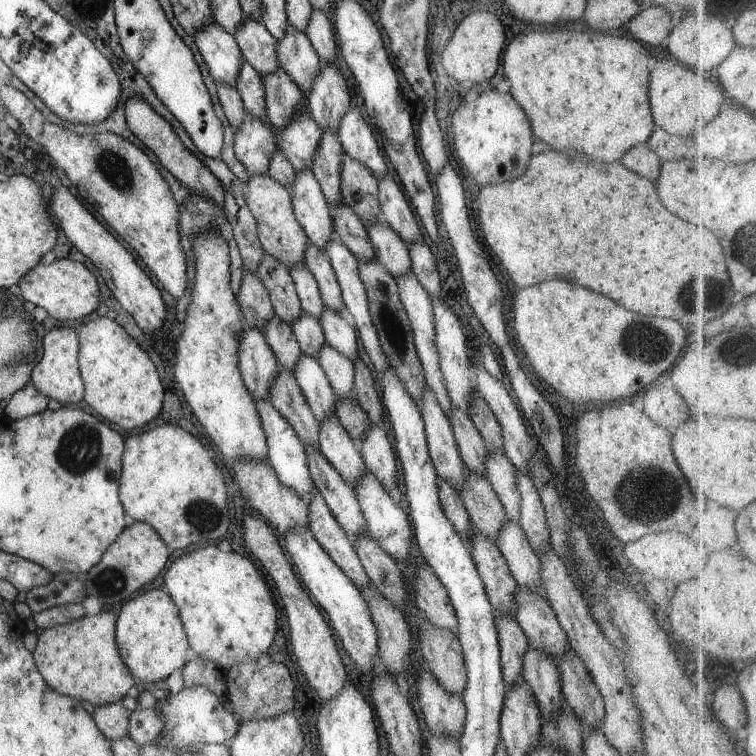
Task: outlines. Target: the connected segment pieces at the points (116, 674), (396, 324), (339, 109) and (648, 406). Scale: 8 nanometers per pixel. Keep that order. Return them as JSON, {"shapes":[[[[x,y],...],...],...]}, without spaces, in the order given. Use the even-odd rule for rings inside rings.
{"shapes":[[[[103,609],[94,616],[86,613],[82,620],[75,620],[68,624],[56,625],[54,628],[44,629],[38,636],[33,659],[36,666],[46,681],[46,684],[64,696],[90,702],[94,707],[106,706],[107,704],[120,703],[124,696],[134,692],[138,681],[126,668],[124,661],[120,658],[116,646],[115,622],[117,613],[115,609]]],[[[378,261],[359,262],[358,270],[364,288],[366,288],[372,322],[378,332],[382,350],[389,360],[390,366],[396,370],[398,378],[402,380],[406,392],[418,404],[422,394],[429,388],[426,385],[423,368],[415,349],[412,327],[404,310],[404,304],[400,300],[400,290],[398,289],[397,281],[386,272]]],[[[334,64],[321,66],[314,78],[312,90],[306,95],[310,116],[322,132],[330,130],[337,134],[344,113],[350,110],[350,92],[343,72]]],[[[672,365],[659,379],[651,382],[643,391],[628,396],[618,402],[630,402],[634,410],[644,412],[650,420],[667,428],[672,434],[681,424],[691,418],[687,402],[674,393],[674,384],[670,382],[670,374],[674,370]]]]}

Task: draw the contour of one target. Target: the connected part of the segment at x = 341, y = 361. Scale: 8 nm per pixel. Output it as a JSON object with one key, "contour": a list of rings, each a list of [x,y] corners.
{"contour":[[[324,344],[318,360],[328,377],[328,382],[332,386],[336,398],[354,400],[355,368],[353,362],[350,362],[350,358],[346,358],[332,346]]]}

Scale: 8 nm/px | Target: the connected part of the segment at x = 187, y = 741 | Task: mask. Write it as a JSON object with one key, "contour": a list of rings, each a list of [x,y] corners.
{"contour":[[[195,685],[184,687],[178,694],[168,694],[166,700],[156,704],[158,712],[164,716],[166,734],[160,736],[158,744],[176,748],[181,751],[194,749],[200,745],[210,743],[223,743],[224,740],[232,739],[239,731],[241,722],[226,710],[223,703],[208,687]]]}

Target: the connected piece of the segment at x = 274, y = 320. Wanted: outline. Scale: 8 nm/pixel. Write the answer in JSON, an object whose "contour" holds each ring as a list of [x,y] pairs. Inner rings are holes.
{"contour":[[[274,315],[262,326],[262,331],[276,357],[279,368],[286,368],[294,374],[296,362],[302,356],[302,352],[290,324],[282,322],[278,316]]]}

